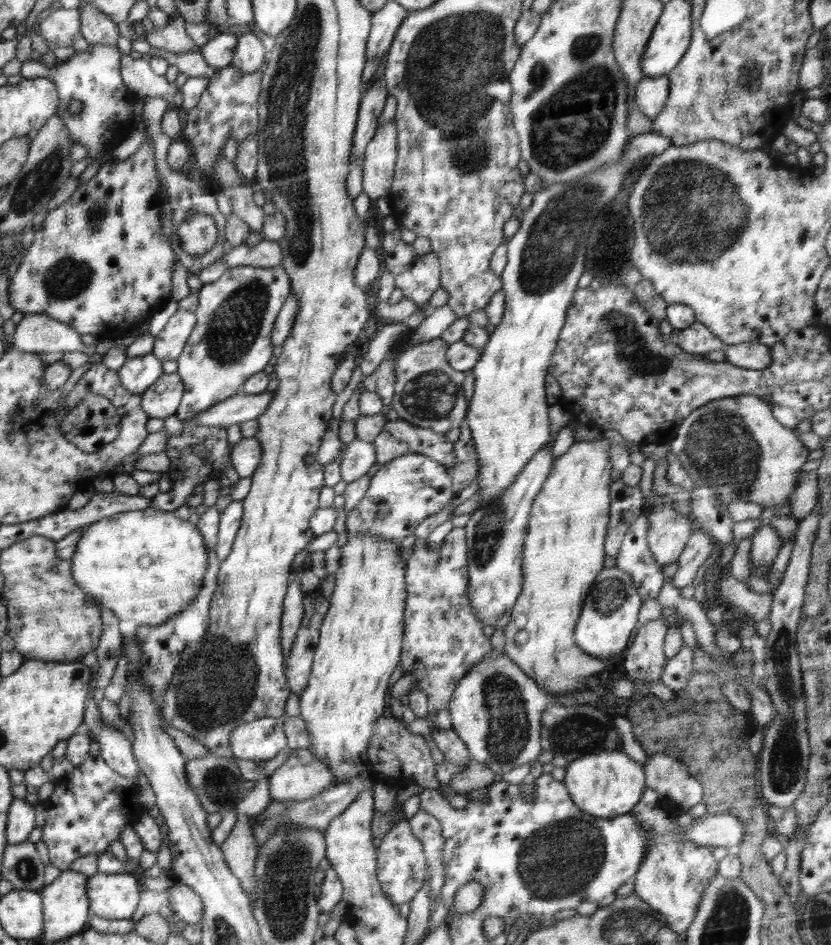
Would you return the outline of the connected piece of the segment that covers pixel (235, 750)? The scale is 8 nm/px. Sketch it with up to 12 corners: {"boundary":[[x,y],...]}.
{"boundary":[[285,716],[234,728],[234,758],[276,758],[287,746]]}

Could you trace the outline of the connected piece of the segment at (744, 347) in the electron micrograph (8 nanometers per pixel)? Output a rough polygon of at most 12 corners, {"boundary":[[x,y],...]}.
{"boundary":[[750,342],[724,348],[726,362],[762,370],[770,366],[772,348]]}

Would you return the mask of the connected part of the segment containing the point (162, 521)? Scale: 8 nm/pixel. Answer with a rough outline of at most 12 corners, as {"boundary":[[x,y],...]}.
{"boundary":[[151,506],[102,517],[69,558],[122,637],[180,614],[209,553]]}

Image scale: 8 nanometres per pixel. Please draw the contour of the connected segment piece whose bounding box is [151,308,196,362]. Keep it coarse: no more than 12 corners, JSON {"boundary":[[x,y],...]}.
{"boundary":[[178,308],[156,336],[151,354],[178,360],[195,324]]}

